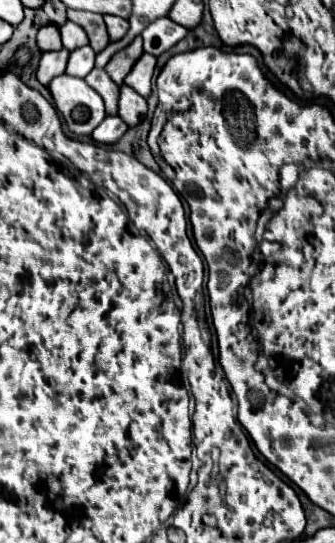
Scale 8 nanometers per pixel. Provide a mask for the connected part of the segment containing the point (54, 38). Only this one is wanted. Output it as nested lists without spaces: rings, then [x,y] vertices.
[[[53,25],[41,27],[41,31],[37,35],[37,45],[39,45],[41,51],[57,51],[57,49],[63,49],[59,27],[53,27]]]

